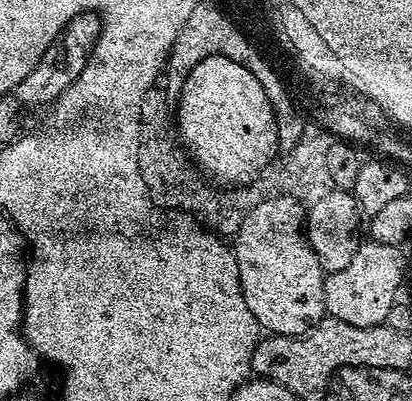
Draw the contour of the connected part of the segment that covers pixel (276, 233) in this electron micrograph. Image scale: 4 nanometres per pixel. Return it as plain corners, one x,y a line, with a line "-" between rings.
286,192
286,194
276,195
275,198
266,198
263,202
256,203
250,211
246,210
242,215
239,232
232,239
232,249
238,261
240,288
244,292
244,304
248,304
248,312
252,312
252,316
256,316
258,325
263,331
270,334
304,334
326,314
326,305
324,304
324,280
326,279
326,274
322,269
320,260
316,260
316,252
312,252
310,241
306,238
303,203
295,198
293,193

